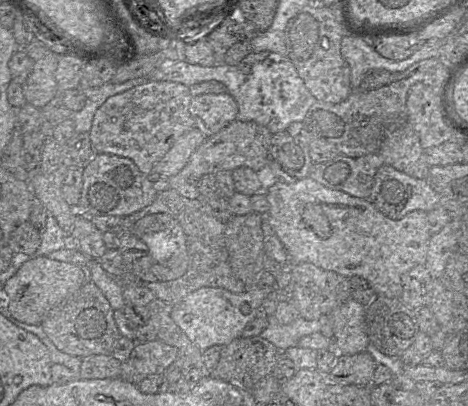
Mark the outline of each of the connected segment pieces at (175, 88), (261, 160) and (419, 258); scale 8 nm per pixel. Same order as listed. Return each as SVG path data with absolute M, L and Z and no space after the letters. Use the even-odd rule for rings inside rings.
M150 80L145 83L139 84L137 86L134 86L124 92L118 93L116 95L113 95L106 99L106 101L96 110L96 113L94 115L93 121L92 121L92 127L89 132L91 142L93 144L93 147L95 149L96 153L109 153L118 155L121 157L126 157L131 159L138 169L144 174L144 175L150 175L152 173L152 169L154 165L160 161L166 153L170 150L170 148L173 146L175 141L182 136L184 133L188 132L189 130L195 128L195 122L192 118L190 111L189 111L189 105L192 100L192 94L190 92L189 86L186 86L182 83L173 82L173 81L156 81L156 80Z
M233 120L216 134L207 137L193 152L179 176L195 184L203 176L221 171L232 172L237 168L250 168L265 176L268 164L268 149L272 133L264 126L252 122Z
M310 177L298 180L293 183L285 183L281 181L267 181L265 194L269 203L269 211L265 217L268 219L269 224L273 229L273 235L275 235L285 247L289 255L291 264L312 263L323 270L333 271L347 278L350 278L352 276L359 276L368 282L370 287L377 295L385 296L392 299L399 299L403 291L403 275L417 265L424 265L426 261L429 241L432 236L427 221L427 212L415 210L408 213L400 220L393 220L381 213L370 202L369 199L357 198L342 191L332 190L321 185Z

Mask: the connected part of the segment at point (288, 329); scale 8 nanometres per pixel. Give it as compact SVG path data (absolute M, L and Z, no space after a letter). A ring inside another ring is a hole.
M269 317L268 326L260 337L272 343L279 352L297 346L299 340L307 335L318 333L323 323L319 320L308 321L297 317L288 325L281 325L273 317Z

